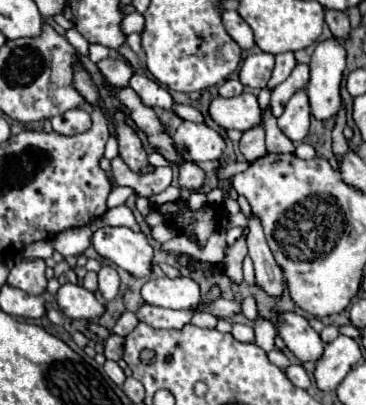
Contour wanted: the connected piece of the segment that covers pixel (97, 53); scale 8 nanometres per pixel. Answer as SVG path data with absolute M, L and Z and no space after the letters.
M98 44L89 45L89 58L92 62L97 64L104 58L115 58L125 61L129 66L131 65L122 55L120 55L115 49L106 48Z

